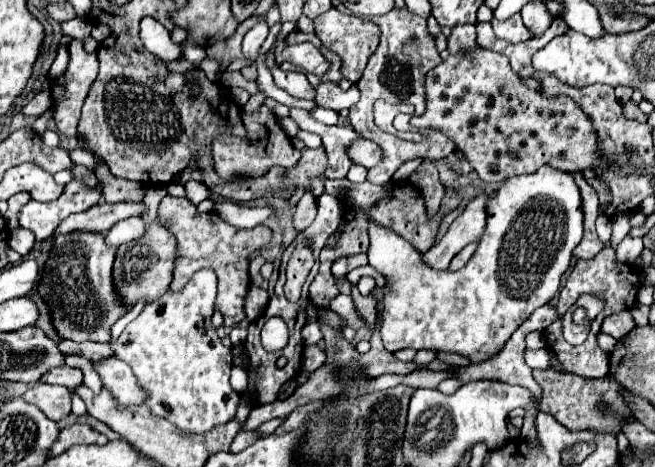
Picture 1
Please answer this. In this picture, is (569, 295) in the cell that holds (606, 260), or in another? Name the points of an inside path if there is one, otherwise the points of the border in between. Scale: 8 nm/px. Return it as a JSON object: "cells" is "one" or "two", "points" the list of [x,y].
{"cells":"one","points":[[575,285]]}

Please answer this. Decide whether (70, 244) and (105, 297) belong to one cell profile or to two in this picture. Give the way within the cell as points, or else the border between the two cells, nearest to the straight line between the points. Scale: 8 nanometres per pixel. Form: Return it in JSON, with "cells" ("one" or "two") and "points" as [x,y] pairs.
{"cells":"one","points":[[94,256],[98,289]]}

